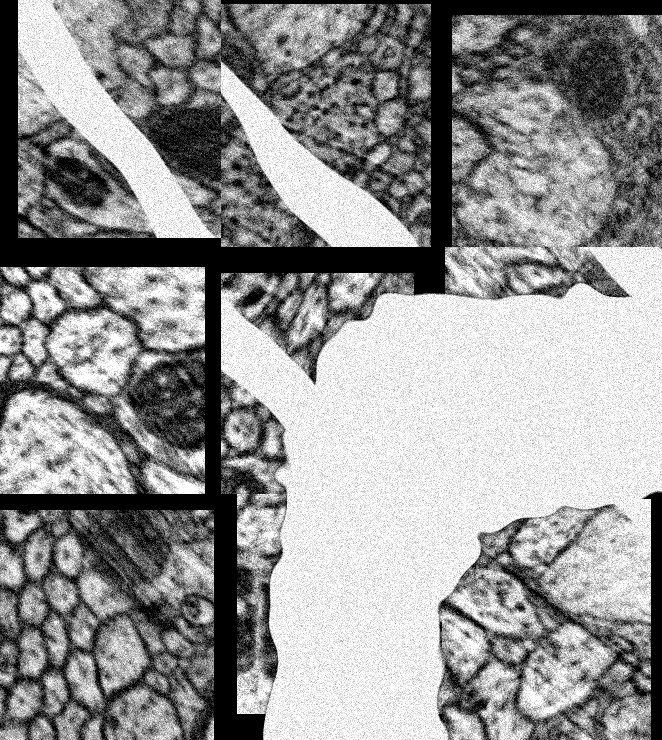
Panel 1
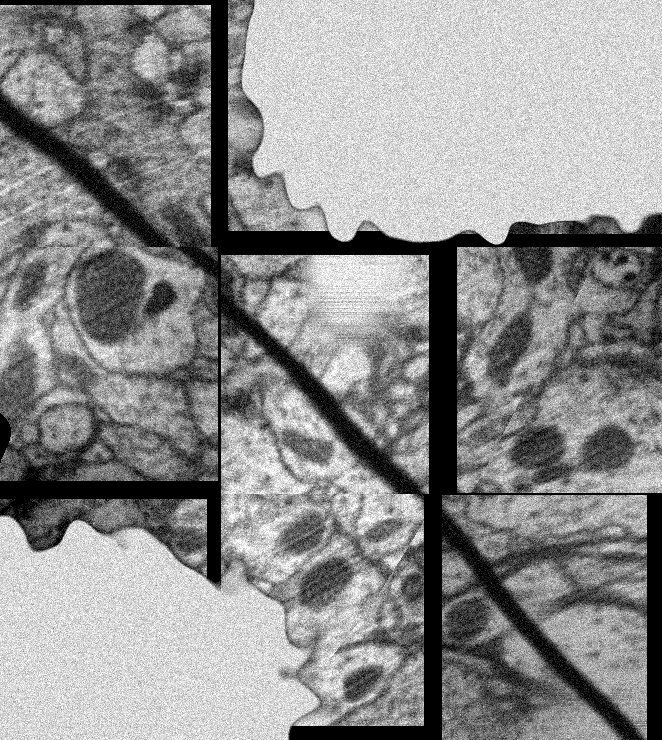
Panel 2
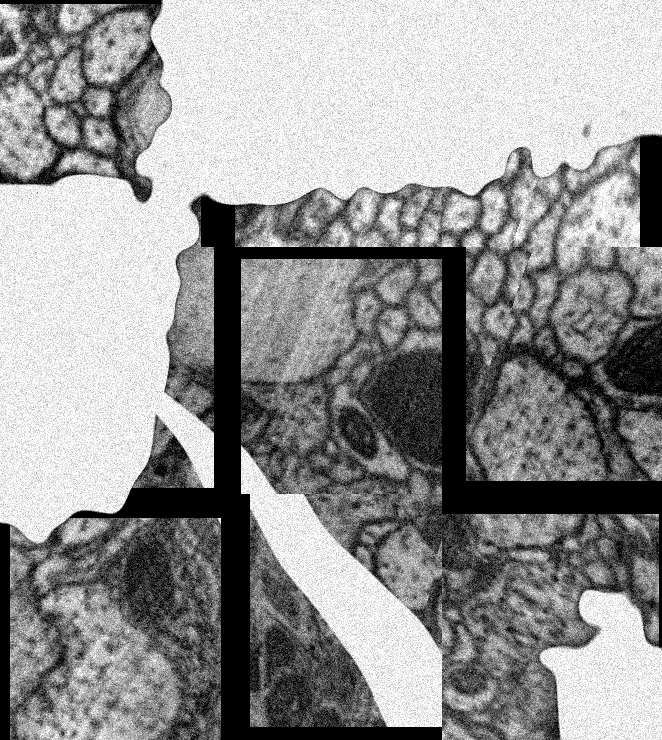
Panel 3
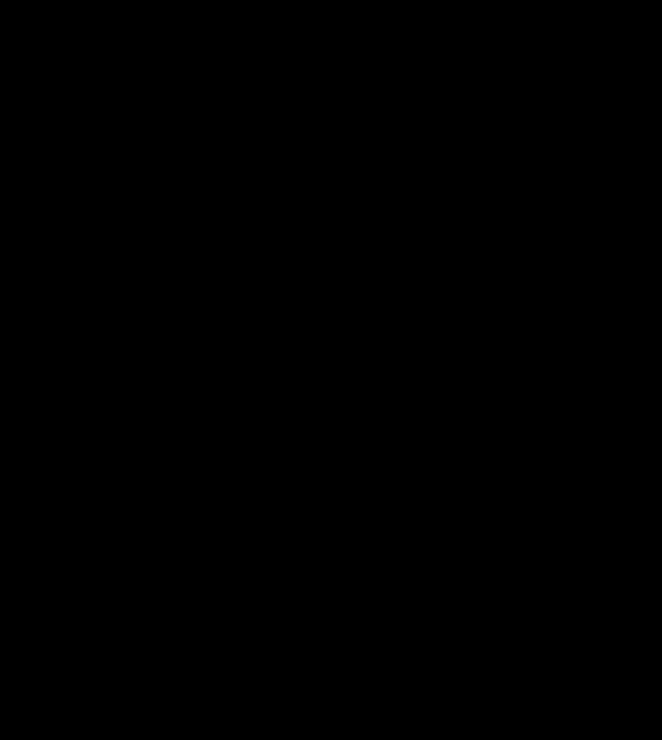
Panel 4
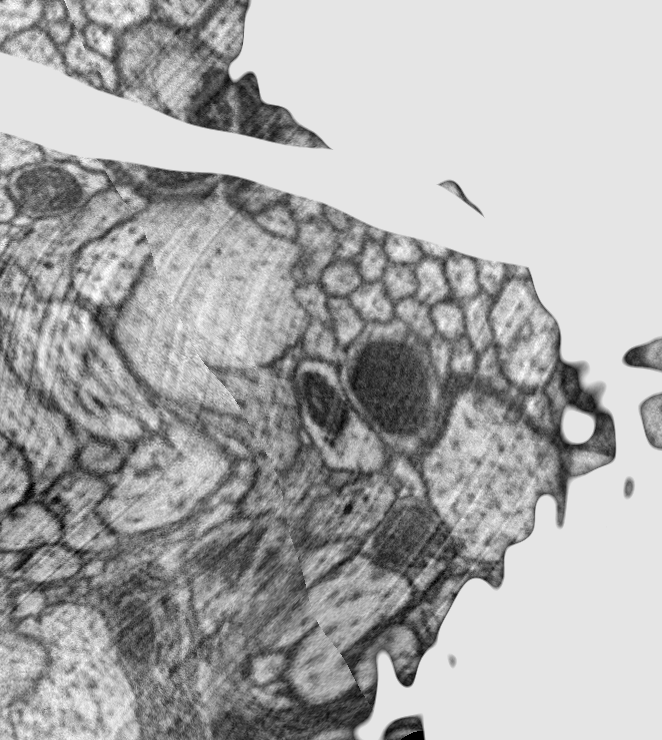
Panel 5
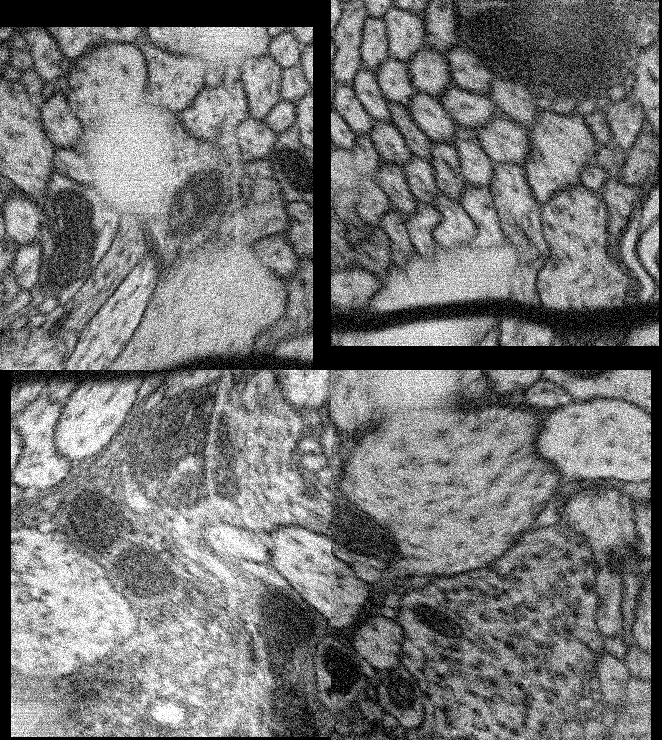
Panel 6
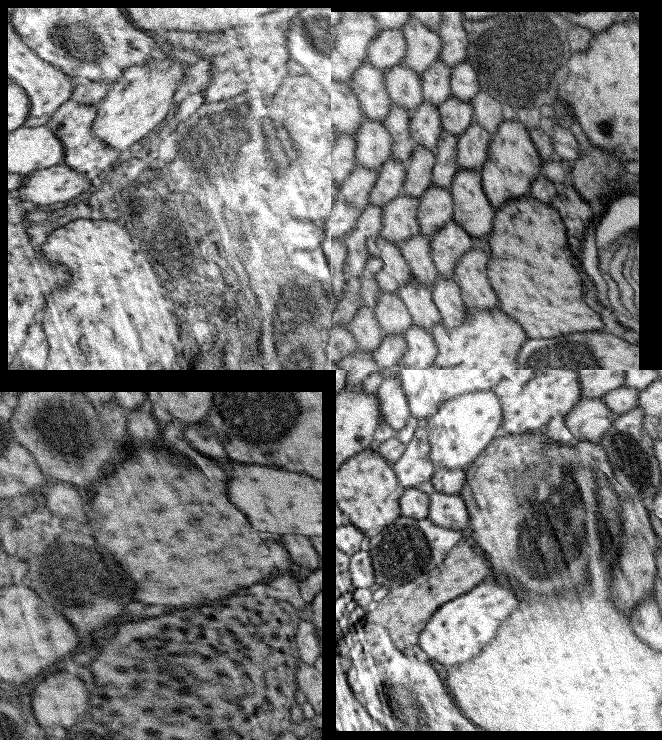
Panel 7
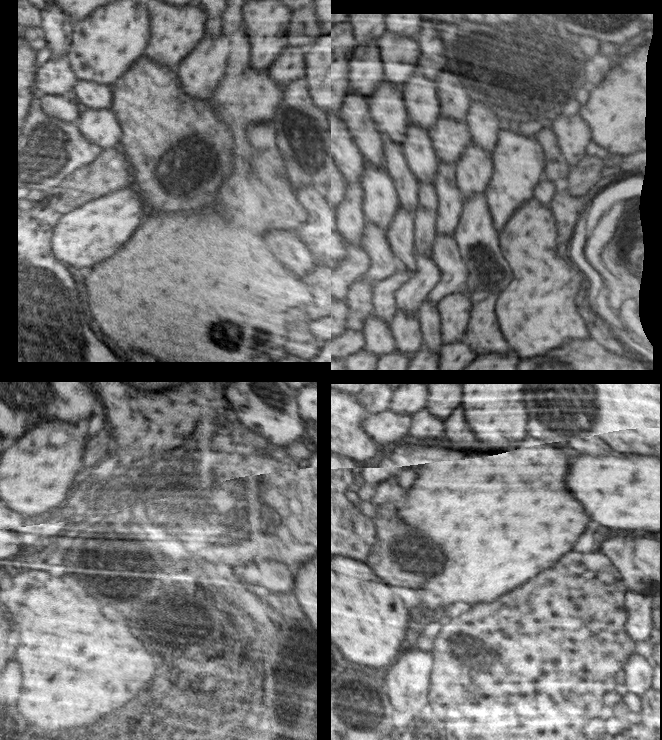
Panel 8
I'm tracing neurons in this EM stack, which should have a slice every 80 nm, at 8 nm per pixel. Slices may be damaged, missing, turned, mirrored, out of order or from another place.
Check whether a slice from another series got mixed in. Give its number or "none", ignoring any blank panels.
2

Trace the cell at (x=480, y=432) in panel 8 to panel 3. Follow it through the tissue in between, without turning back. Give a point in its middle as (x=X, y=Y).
(x=590, y=312)

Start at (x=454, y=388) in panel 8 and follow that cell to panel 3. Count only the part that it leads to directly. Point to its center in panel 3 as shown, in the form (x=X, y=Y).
(x=549, y=283)

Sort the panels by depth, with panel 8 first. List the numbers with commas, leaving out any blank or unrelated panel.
8, 6, 7, 5, 1, 3

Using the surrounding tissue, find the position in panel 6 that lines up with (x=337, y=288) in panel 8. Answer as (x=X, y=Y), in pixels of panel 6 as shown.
(x=365, y=222)

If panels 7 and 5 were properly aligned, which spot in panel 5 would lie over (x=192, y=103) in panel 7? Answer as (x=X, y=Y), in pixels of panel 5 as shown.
(x=208, y=516)

